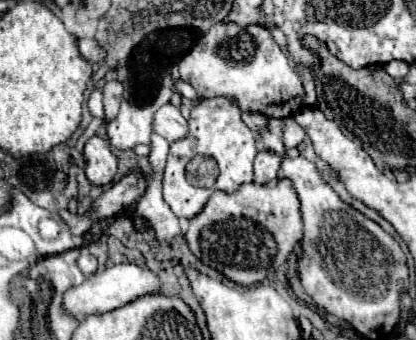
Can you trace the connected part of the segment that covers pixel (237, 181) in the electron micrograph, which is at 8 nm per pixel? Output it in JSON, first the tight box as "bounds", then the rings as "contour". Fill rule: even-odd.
{"bounds":[163,98,257,218],"contour":[[[205,98],[197,104],[191,106],[189,110],[189,134],[187,138],[175,140],[169,150],[167,158],[167,168],[163,174],[163,198],[171,206],[171,210],[179,218],[193,218],[195,214],[201,212],[213,190],[223,190],[223,192],[235,192],[241,184],[253,182],[253,160],[255,160],[257,148],[255,148],[255,138],[251,130],[245,126],[241,120],[239,108],[231,106],[227,98]],[[197,154],[207,154],[217,160],[219,164],[219,178],[213,188],[197,188],[187,184],[185,180],[185,166],[187,162],[197,156]]]}

